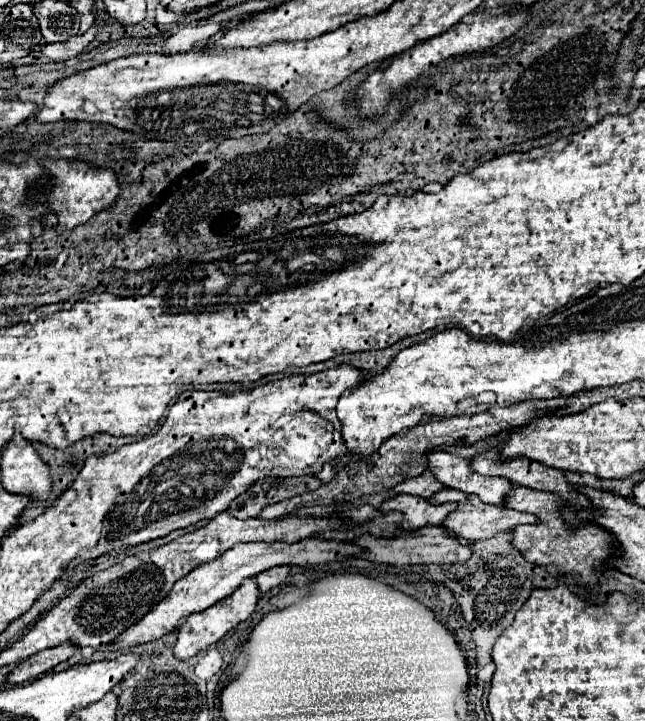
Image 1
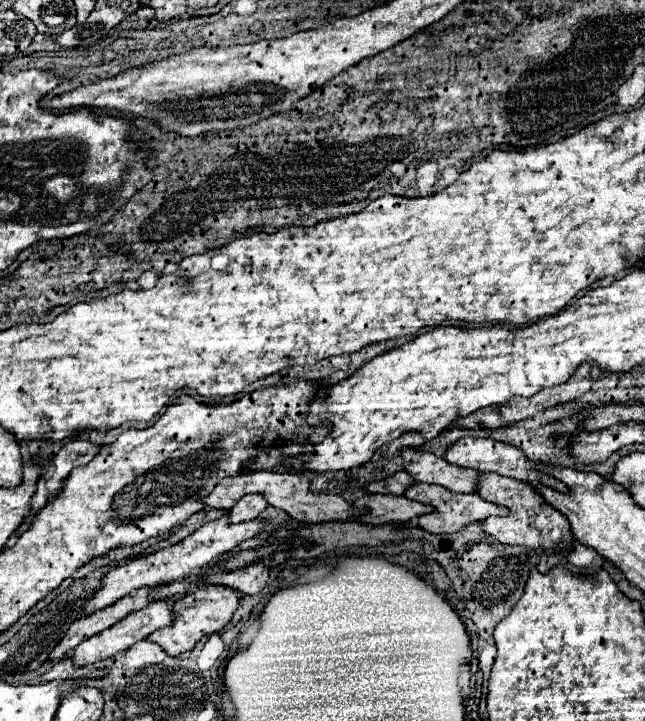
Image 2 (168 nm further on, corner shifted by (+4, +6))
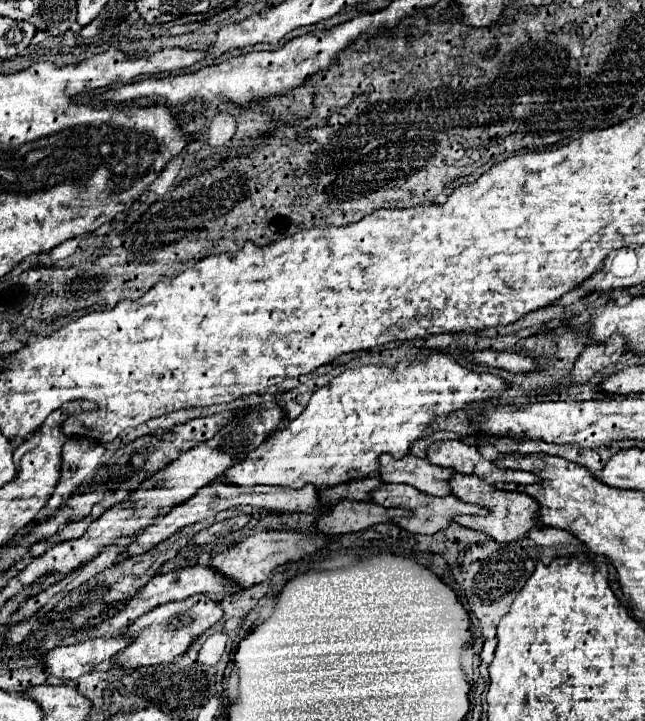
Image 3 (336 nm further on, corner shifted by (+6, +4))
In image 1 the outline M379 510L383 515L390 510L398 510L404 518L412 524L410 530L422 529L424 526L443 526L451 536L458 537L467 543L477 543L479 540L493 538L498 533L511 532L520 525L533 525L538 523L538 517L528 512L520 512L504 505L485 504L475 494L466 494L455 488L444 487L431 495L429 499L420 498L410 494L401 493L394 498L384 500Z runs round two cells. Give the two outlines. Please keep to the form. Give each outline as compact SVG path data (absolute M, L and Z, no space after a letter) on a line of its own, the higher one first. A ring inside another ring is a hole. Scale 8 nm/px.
M444 487L436 494L431 495L429 501L434 505L455 503L456 509L448 514L445 521L442 521L442 526L448 534L463 539L467 543L477 543L479 540L493 538L498 533L511 532L516 526L538 523L538 517L534 516L534 514L513 510L504 505L485 504L475 494L466 494L455 490L455 488Z
M405 493L384 500L379 508L383 515L386 515L386 512L390 512L390 510L402 512L404 518L412 524L409 526L410 530L422 529L429 525L441 526L442 521L445 521L448 514L455 509L455 503L434 505L434 503L430 503L429 499Z

